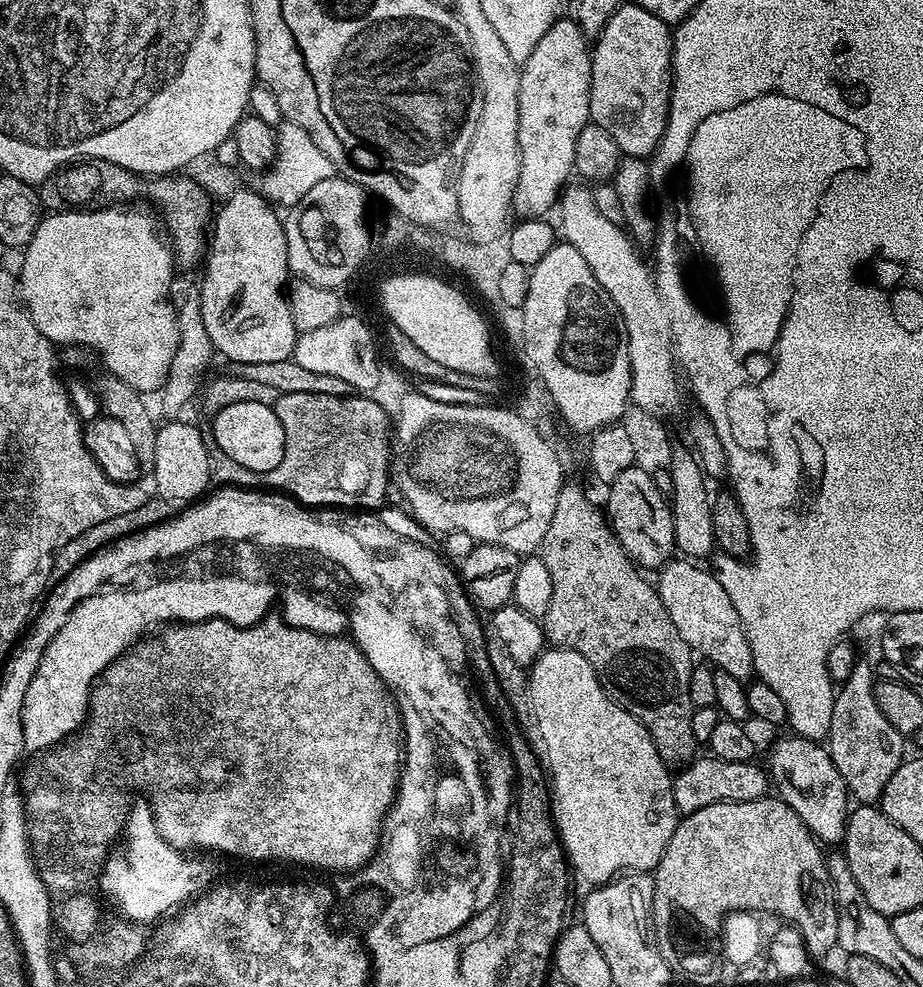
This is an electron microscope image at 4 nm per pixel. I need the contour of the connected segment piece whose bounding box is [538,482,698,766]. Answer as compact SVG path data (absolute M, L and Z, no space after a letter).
M565 482L560 487L558 506L554 506L554 518L550 518L538 555L542 562L546 562L546 570L550 570L550 582L554 582L550 610L546 610L542 621L545 641L551 647L569 648L582 654L582 658L594 666L608 697L625 708L647 730L664 764L683 766L689 763L698 752L694 730L690 730L694 709L688 685L694 667L694 653L678 634L657 589L640 577L641 569L633 564L624 547L616 541L601 505L599 508L578 485Z

